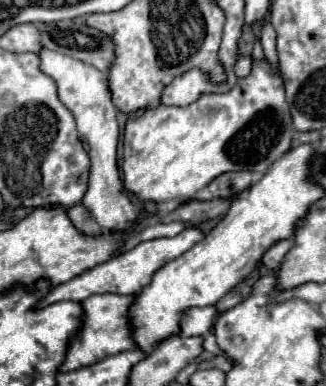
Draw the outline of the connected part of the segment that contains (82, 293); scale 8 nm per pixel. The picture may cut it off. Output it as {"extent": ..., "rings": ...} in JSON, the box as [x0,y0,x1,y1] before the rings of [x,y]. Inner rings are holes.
{"extent":[41,227,205,307],"rings":[[[187,227],[185,231],[181,231],[175,237],[169,239],[153,239],[153,241],[143,241],[137,247],[133,247],[131,251],[121,253],[119,257],[113,257],[77,277],[73,277],[67,283],[61,283],[57,287],[51,289],[51,293],[47,297],[43,297],[41,307],[51,305],[55,301],[83,301],[89,295],[95,293],[119,293],[119,295],[131,295],[131,293],[139,293],[143,287],[147,287],[151,283],[151,277],[157,269],[161,269],[165,263],[169,263],[171,259],[183,255],[187,249],[191,249],[195,243],[199,243],[205,237],[205,233],[199,227]]]}

